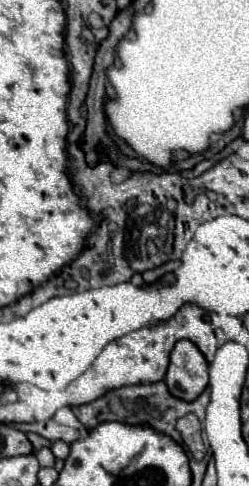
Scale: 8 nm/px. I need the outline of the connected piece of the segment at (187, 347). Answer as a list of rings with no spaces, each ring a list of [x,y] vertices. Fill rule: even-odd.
[[[179,340],[171,352],[165,382],[177,398],[193,402],[209,384],[207,358],[191,340]]]

